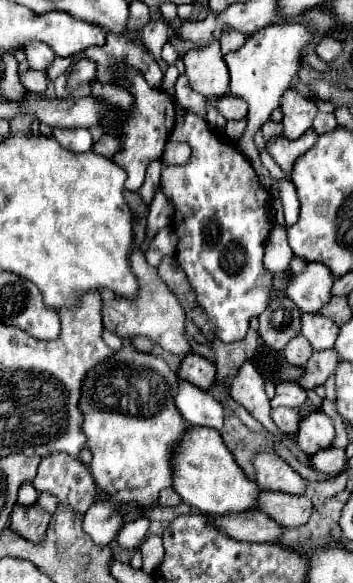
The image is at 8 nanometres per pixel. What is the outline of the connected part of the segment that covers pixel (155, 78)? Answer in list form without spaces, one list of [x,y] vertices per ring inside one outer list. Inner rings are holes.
[[[108,32],[106,44],[104,46],[86,48],[84,56],[98,64],[98,72],[96,72],[96,80],[98,82],[116,84],[116,80],[114,80],[116,66],[130,64],[130,66],[134,66],[136,70],[140,70],[144,74],[144,78],[146,78],[146,82],[150,86],[158,88],[162,78],[164,78],[164,74],[162,74],[158,62],[142,48],[144,46],[140,44],[140,40],[132,38],[130,34],[116,36],[114,32]]]

